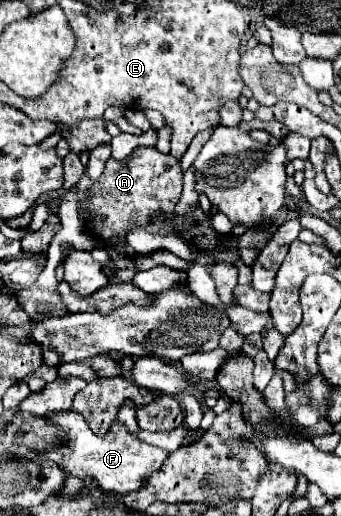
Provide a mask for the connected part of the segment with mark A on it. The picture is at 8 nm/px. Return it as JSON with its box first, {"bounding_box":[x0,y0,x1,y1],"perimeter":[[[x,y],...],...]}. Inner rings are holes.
{"bounding_box":[75,147,269,313],"perimeter":[[[137,147],[129,153],[129,157],[121,161],[109,157],[103,175],[97,181],[93,181],[87,173],[83,173],[81,179],[75,183],[75,187],[77,187],[77,207],[83,209],[87,205],[85,209],[87,231],[91,233],[91,237],[113,237],[117,243],[127,245],[129,229],[141,227],[153,235],[177,235],[197,251],[233,251],[237,255],[235,267],[239,271],[239,281],[233,289],[235,303],[259,313],[269,313],[269,295],[251,287],[251,267],[247,267],[241,261],[239,247],[231,243],[231,237],[219,235],[213,229],[211,219],[203,213],[199,205],[191,207],[187,215],[175,213],[175,205],[181,197],[181,187],[183,187],[183,171],[179,161],[175,161],[171,155],[159,153],[155,147]],[[87,191],[91,191],[89,199],[85,197]],[[155,217],[161,219],[159,227],[153,225]]]}

